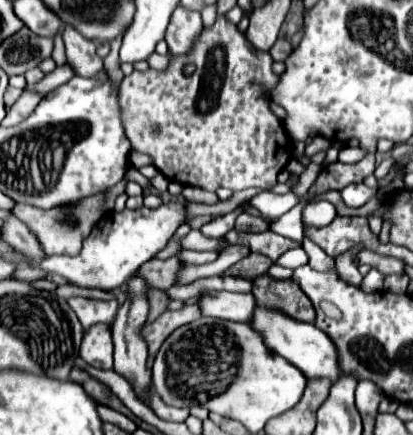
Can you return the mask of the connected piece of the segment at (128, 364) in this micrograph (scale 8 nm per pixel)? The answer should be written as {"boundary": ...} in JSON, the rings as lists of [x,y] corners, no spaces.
{"boundary":[[[129,279],[127,281],[129,289],[131,289],[131,295],[129,299],[123,303],[123,307],[119,309],[117,313],[117,319],[113,323],[113,343],[115,343],[115,371],[119,375],[123,375],[131,387],[135,389],[135,395],[145,403],[149,405],[149,391],[151,391],[151,369],[147,367],[147,347],[145,347],[145,341],[141,339],[139,331],[147,319],[147,299],[145,299],[145,283],[141,283],[141,279]]]}

